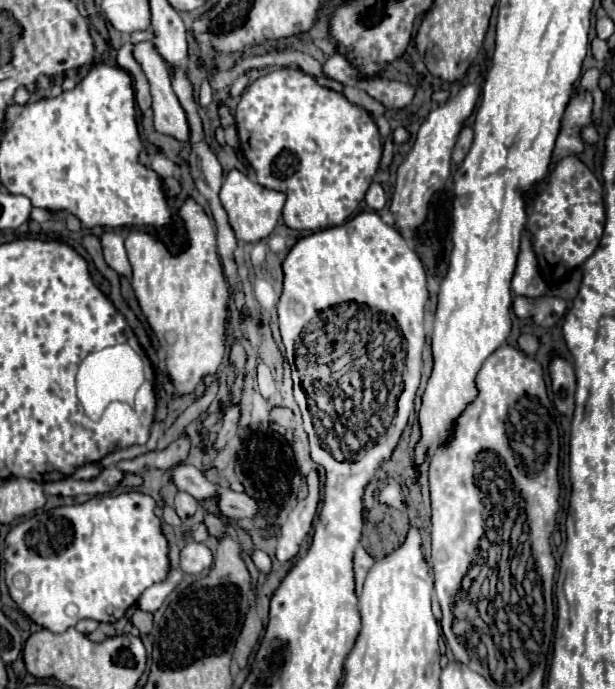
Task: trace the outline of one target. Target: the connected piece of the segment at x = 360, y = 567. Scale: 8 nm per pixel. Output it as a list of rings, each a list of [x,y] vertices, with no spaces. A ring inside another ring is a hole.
[[[358,546],[358,548],[356,548],[356,552],[354,552],[354,578],[356,578],[356,594],[360,594],[362,584],[364,584],[364,578],[366,578],[366,574],[368,574],[368,570],[372,568],[372,564],[374,564],[372,556],[370,556],[370,554],[368,554],[362,546]]]

